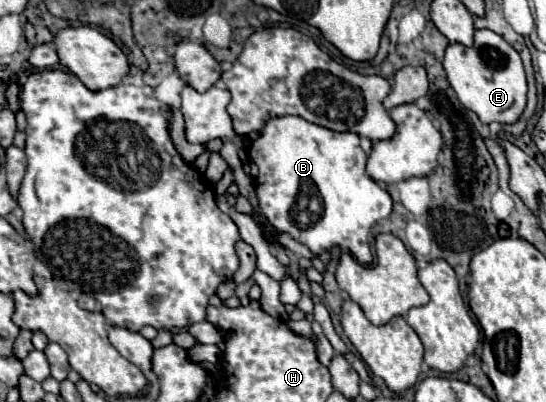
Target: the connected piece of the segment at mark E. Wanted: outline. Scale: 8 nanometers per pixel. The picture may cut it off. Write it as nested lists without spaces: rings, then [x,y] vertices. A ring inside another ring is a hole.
[[[489,29],[475,31],[475,45],[463,47],[451,43],[445,51],[443,67],[459,101],[469,111],[477,113],[483,123],[515,123],[527,103],[527,77],[519,53],[497,33]]]

